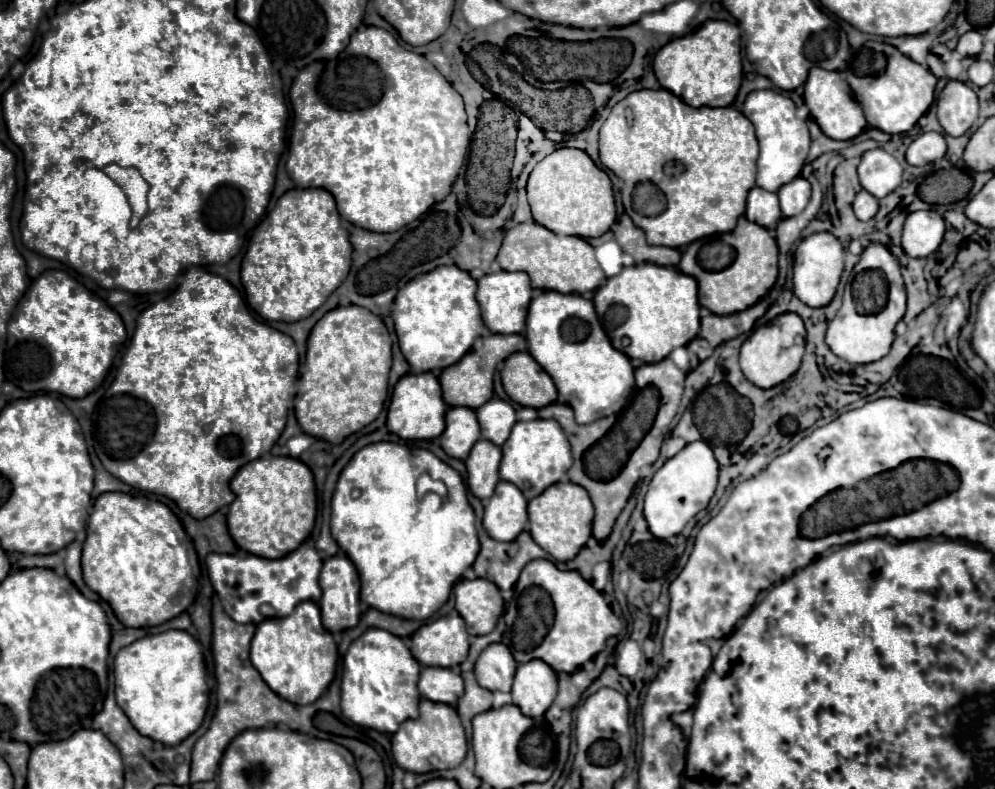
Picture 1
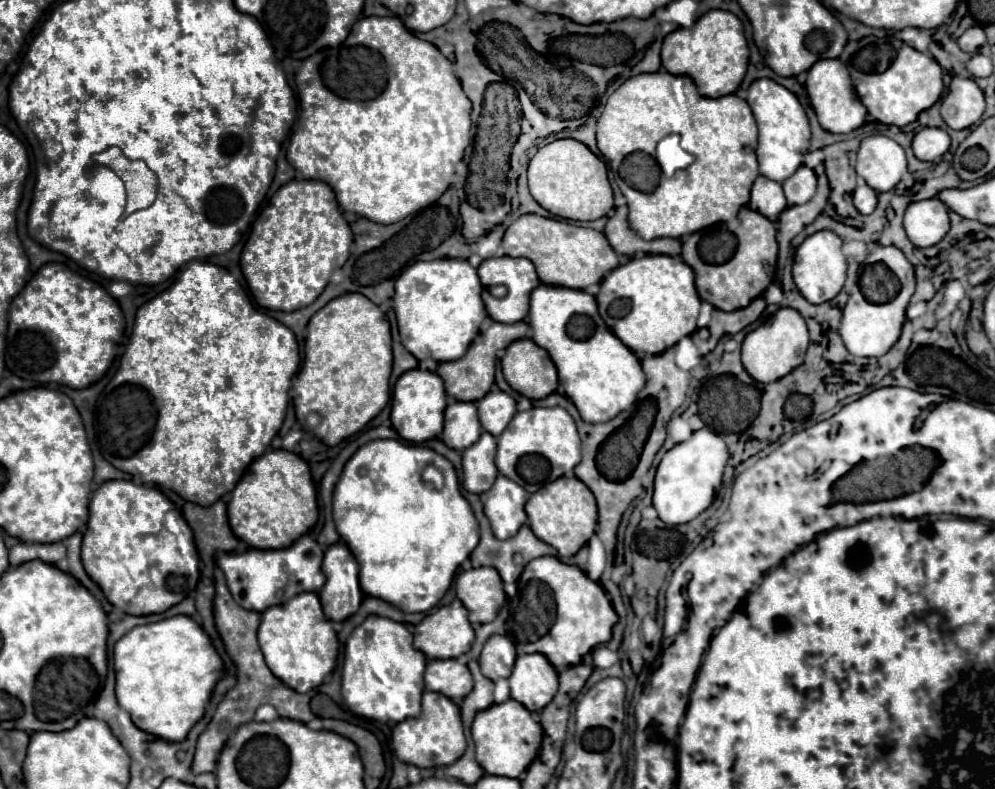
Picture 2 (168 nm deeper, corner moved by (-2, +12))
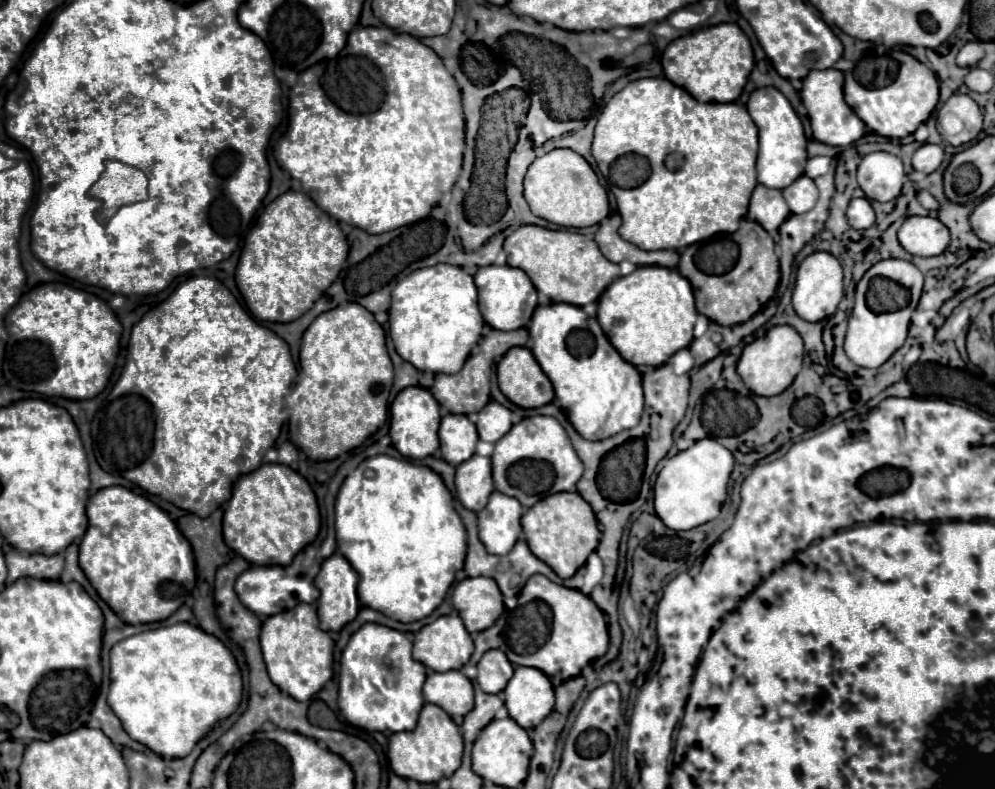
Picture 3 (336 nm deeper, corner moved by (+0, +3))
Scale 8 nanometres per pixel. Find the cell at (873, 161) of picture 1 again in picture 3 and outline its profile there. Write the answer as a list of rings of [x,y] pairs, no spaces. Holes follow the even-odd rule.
[[[886,151],[868,153],[858,165],[858,185],[872,201],[894,201],[900,195],[904,177],[902,161]]]

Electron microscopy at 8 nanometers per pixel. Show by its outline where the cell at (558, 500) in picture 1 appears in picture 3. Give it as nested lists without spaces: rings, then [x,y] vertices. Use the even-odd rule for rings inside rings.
[[[554,493],[550,497],[544,497],[542,501],[538,501],[538,505],[530,507],[522,515],[522,527],[530,551],[538,559],[546,561],[562,579],[572,577],[576,569],[586,563],[588,555],[598,547],[600,539],[594,511],[580,493]]]

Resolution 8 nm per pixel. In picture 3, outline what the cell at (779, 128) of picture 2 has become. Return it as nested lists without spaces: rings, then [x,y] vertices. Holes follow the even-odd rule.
[[[764,87],[756,89],[748,103],[746,109],[752,117],[752,121],[758,127],[758,141],[760,141],[760,151],[758,151],[758,183],[772,187],[772,189],[784,189],[790,183],[794,183],[802,173],[806,165],[806,137],[802,123],[792,109],[790,101],[774,87]]]

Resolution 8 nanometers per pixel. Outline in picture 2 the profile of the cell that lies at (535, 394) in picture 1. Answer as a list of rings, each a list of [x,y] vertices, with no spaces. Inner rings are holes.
[[[516,340],[506,348],[502,372],[512,390],[530,400],[552,394],[558,386],[558,372],[548,352],[532,340]]]

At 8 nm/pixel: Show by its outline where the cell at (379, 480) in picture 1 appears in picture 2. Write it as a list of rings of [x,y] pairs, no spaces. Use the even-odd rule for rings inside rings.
[[[372,440],[348,460],[334,490],[333,519],[340,538],[346,542],[360,566],[362,592],[382,598],[402,612],[432,610],[450,588],[460,564],[478,544],[478,522],[470,504],[460,494],[458,478],[450,460],[426,446],[398,440]],[[428,464],[434,464],[444,476],[444,486],[440,490],[422,480],[422,472]]]

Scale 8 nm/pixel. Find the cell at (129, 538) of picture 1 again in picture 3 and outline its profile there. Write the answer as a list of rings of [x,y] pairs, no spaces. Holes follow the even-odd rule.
[[[106,487],[88,501],[86,515],[90,525],[80,543],[80,567],[124,623],[164,621],[184,605],[196,585],[194,555],[166,511],[126,487]]]

